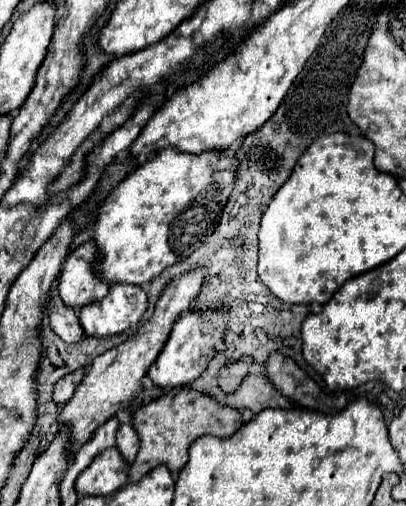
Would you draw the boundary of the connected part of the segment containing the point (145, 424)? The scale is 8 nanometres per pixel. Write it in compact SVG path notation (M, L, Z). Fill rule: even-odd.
M175 390L155 398L147 406L141 406L133 416L133 426L139 434L141 444L137 458L131 464L131 482L139 482L157 464L165 464L173 474L177 474L187 462L187 448L195 438L203 434L229 438L241 428L241 424L243 420L237 410L221 406L215 398L197 390Z

